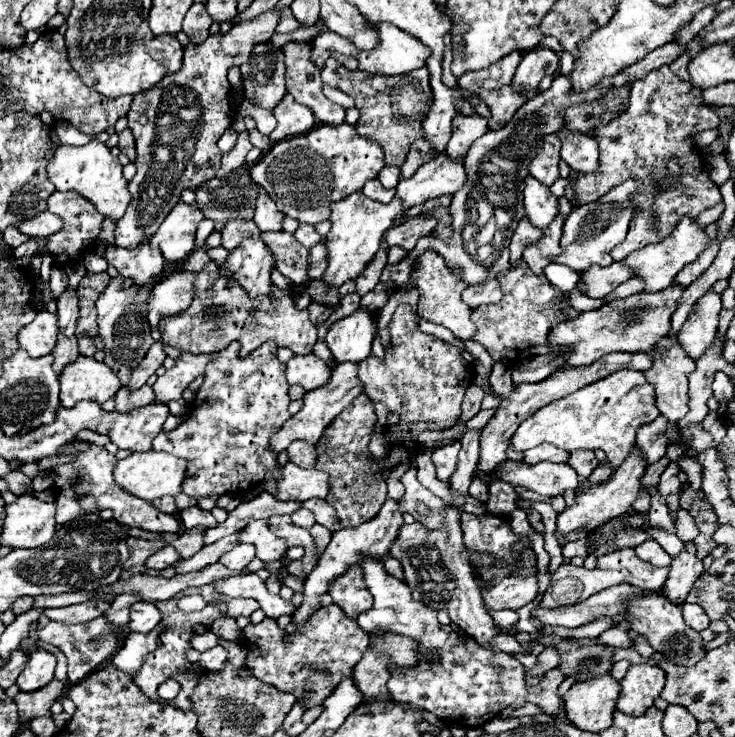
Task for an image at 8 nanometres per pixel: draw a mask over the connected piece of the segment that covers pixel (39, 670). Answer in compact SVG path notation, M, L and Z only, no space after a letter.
M34 651L30 653L30 661L26 669L20 673L16 685L20 691L32 693L42 689L54 679L54 667L56 667L56 657L48 651Z

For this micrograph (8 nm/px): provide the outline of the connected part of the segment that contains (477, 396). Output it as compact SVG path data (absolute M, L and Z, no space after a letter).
M470 385L468 391L466 391L466 395L464 395L464 401L462 401L462 415L458 417L458 421L462 421L462 423L470 421L470 419L480 411L482 399L484 399L484 391L482 391L482 387L478 387L478 385Z

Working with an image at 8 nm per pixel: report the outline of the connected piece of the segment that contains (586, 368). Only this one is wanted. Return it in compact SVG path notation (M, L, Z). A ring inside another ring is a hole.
M608 353L602 359L598 359L596 363L582 365L582 367L566 367L562 371L556 371L548 379L544 379L540 383L518 383L518 385L514 385L512 393L508 397L502 397L502 401L498 405L500 409L496 409L494 417L480 431L480 459L478 459L478 467L474 471L474 479L472 479L472 485L470 485L470 495L474 499L482 501L482 503L488 501L488 481L482 479L480 475L490 475L500 461L508 459L506 457L506 449L508 449L510 437L514 435L516 427L524 419L528 419L534 411L538 411L540 407L548 405L550 401L556 401L556 399L562 399L568 393L574 393L576 389L582 389L582 387L586 387L586 385L590 385L594 381L604 379L608 373L614 373L614 371L620 371L620 369L646 371L650 365L652 365L652 355L650 353Z

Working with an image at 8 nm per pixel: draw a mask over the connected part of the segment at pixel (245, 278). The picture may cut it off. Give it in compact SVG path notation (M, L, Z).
M244 239L244 243L232 251L222 267L222 275L234 279L250 299L258 295L270 295L272 281L272 253L264 247L262 239Z

